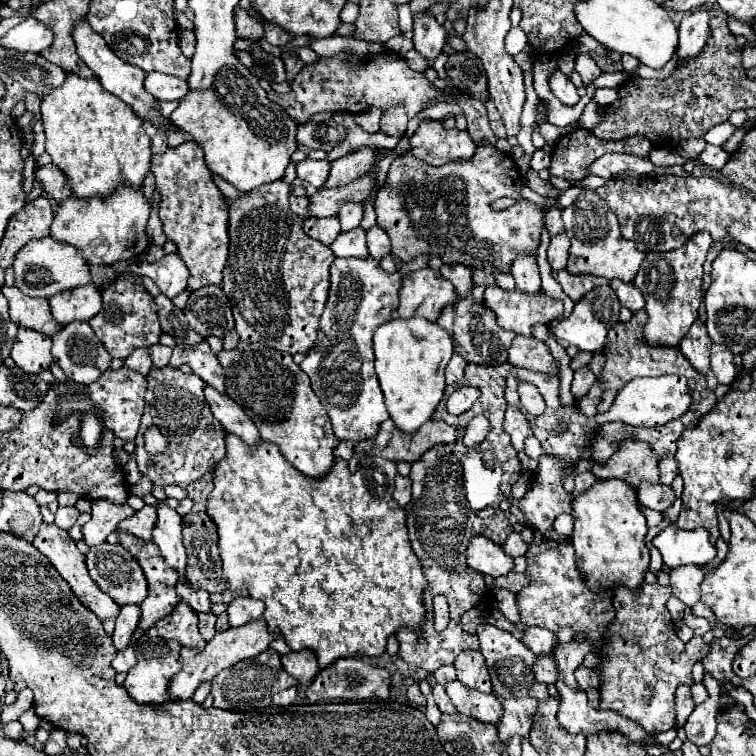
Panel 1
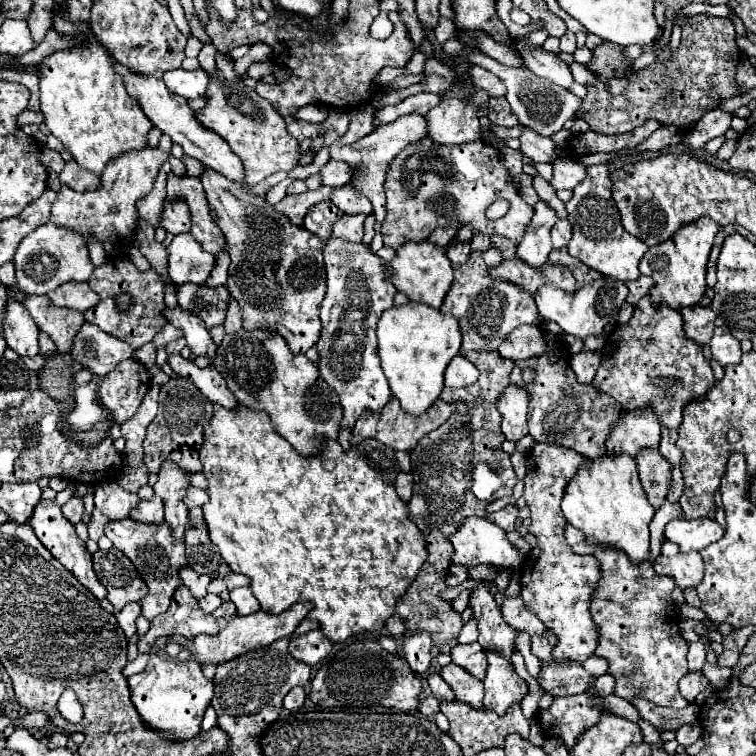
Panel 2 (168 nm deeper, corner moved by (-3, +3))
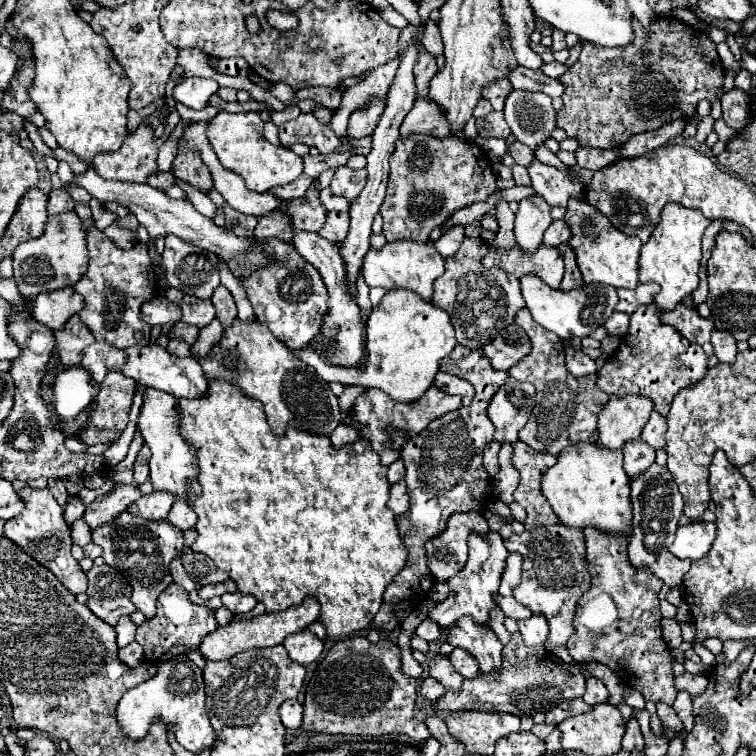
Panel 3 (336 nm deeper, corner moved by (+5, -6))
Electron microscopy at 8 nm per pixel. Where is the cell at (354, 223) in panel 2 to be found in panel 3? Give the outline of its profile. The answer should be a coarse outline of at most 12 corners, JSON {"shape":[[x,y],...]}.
{"shape":[[329,212],[319,234],[343,242],[349,230],[349,212]]}

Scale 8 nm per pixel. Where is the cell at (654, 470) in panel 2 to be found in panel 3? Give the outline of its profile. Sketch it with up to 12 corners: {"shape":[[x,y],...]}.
{"shape":[[643,440],[625,444],[625,472],[641,476],[655,462]]}

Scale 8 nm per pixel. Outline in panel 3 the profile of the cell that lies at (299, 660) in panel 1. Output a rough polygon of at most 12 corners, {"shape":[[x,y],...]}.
{"shape":[[309,630],[285,638],[289,658],[309,666],[323,642]]}

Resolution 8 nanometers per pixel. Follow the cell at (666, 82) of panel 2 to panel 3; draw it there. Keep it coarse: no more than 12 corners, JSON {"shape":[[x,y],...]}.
{"shape":[[671,16],[583,42],[557,128],[589,148],[723,94],[717,44]]}

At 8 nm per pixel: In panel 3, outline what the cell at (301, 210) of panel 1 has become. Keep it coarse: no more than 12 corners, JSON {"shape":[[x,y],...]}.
{"shape":[[301,174],[295,182],[271,188],[281,200],[301,198],[311,178]]}

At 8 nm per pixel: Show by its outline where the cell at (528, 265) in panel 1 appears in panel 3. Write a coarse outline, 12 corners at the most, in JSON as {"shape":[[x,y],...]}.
{"shape":[[541,196],[521,200],[513,230],[517,246],[537,252],[553,218]]}

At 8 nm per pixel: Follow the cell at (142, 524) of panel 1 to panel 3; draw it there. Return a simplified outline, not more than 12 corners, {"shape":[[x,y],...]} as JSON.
{"shape":[[153,492],[129,504],[145,520],[165,520],[173,494]]}

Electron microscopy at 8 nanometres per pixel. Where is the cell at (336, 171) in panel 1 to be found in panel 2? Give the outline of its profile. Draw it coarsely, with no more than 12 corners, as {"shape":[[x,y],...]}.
{"shape":[[409,113],[331,157],[361,167],[353,185],[385,217],[385,173],[393,157],[425,137],[427,119]]}

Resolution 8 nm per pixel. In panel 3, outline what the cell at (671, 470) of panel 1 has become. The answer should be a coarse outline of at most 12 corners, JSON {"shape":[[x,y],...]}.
{"shape":[[653,412],[641,438],[655,450],[665,448],[667,420]]}

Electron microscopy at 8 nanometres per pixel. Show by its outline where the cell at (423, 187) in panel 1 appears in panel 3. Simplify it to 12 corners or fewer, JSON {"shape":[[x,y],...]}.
{"shape":[[397,140],[379,208],[387,242],[427,242],[497,190],[487,152]]}

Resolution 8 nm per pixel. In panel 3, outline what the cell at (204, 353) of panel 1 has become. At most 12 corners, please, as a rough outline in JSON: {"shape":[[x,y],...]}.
{"shape":[[163,296],[141,306],[151,326],[169,328],[181,320],[181,308]]}

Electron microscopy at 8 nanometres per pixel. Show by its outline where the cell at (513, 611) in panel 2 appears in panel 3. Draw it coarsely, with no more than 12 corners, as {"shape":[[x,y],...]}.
{"shape":[[499,596],[495,602],[505,616],[527,620],[533,614],[513,596]]}

